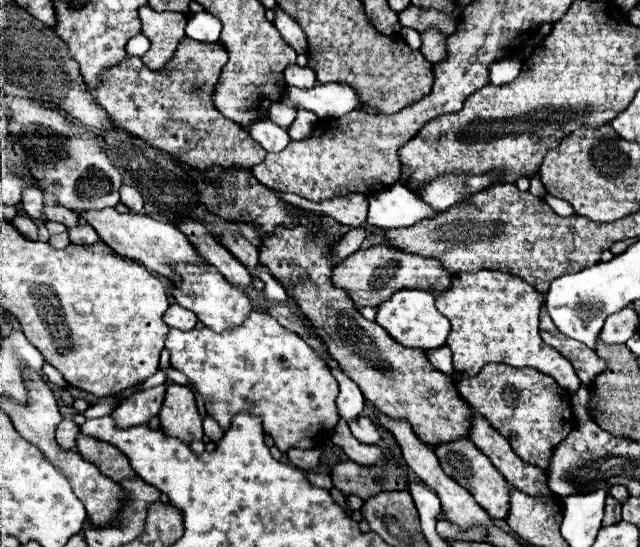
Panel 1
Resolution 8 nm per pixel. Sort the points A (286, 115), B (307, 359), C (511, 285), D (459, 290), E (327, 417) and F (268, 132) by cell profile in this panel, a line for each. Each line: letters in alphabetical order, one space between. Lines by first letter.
A
B E
C D
F

